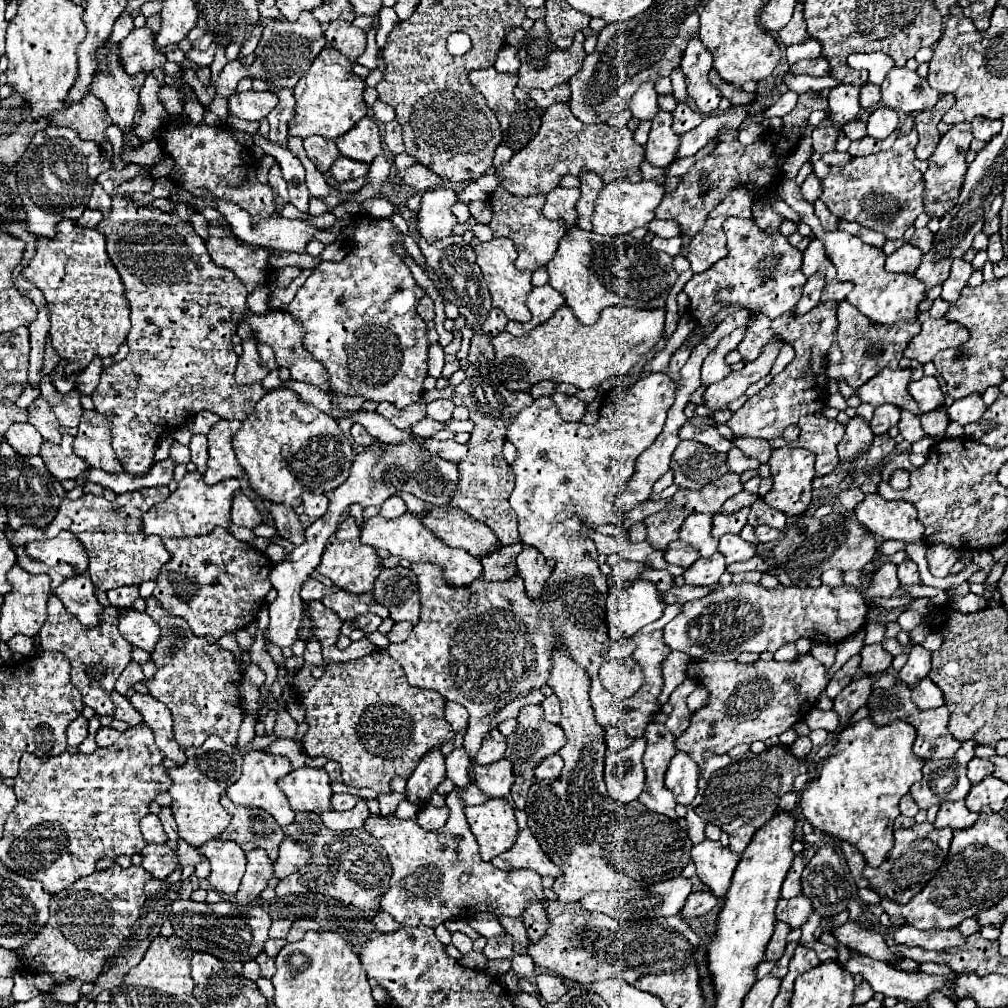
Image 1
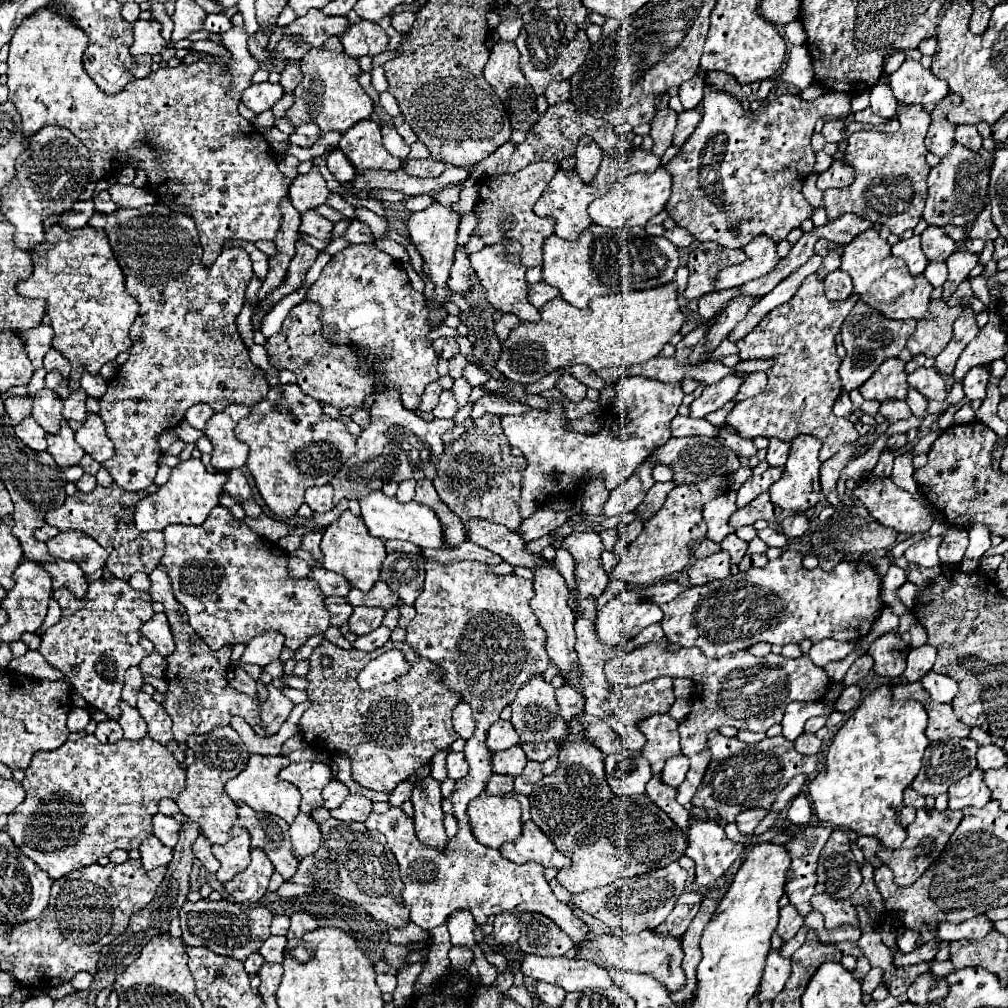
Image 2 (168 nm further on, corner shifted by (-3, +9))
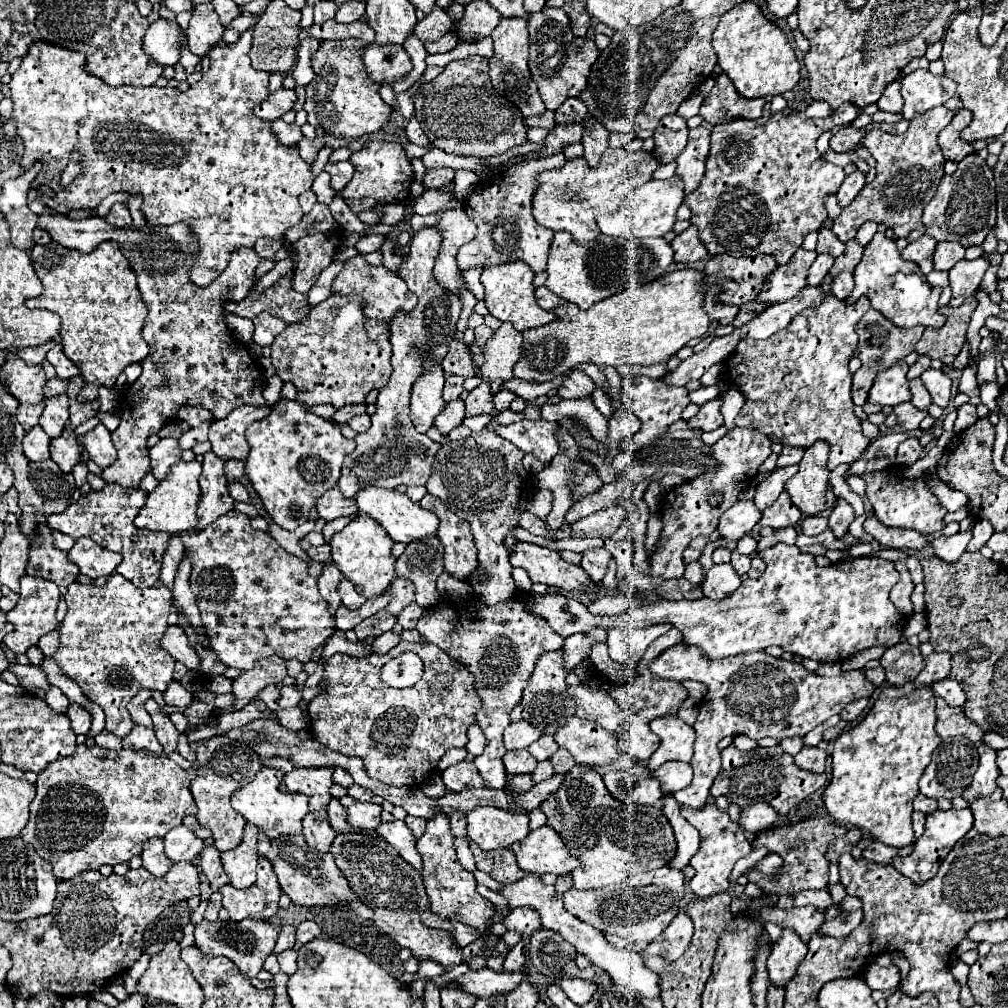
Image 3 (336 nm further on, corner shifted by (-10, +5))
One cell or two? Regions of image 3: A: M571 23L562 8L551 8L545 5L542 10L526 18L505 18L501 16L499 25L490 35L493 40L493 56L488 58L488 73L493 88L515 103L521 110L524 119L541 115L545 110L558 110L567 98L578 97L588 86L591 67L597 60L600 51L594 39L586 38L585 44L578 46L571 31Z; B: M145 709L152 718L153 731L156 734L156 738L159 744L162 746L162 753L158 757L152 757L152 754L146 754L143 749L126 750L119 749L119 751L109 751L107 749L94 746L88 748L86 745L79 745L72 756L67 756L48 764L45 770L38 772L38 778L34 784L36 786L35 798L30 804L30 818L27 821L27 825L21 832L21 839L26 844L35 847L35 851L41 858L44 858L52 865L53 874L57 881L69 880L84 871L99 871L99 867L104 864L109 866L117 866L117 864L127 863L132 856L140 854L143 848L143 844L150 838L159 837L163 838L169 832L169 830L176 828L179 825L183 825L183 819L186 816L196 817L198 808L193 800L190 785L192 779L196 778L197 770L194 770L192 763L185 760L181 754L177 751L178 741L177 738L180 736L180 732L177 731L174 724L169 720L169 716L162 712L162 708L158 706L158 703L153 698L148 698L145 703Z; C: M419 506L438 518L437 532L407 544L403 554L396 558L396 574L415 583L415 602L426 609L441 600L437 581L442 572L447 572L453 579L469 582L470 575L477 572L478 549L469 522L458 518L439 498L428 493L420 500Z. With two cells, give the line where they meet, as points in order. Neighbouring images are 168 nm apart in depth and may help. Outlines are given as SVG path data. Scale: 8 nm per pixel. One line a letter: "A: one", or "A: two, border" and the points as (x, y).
A: two, border (526, 19), (529, 52), (527, 64), (530, 77), (536, 85), (537, 94), (546, 109)
B: two, border (162, 753), (181, 767), (191, 767)
C: two, border (436, 534), (443, 546), (444, 571)

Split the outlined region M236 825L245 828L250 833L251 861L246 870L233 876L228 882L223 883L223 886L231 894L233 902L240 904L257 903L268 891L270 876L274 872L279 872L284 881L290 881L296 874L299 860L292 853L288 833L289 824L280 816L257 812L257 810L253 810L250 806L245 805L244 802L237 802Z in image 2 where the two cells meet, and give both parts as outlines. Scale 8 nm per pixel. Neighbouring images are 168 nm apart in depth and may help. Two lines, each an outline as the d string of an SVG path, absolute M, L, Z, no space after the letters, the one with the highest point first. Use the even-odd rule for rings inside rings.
M237 802L237 823L250 833L251 848L266 852L284 881L290 881L296 874L299 860L292 853L289 838L289 824L280 816L257 812L244 802Z
M251 848L251 861L248 868L223 883L231 894L233 902L240 904L257 903L268 891L270 876L275 872L274 865L266 852L260 848Z

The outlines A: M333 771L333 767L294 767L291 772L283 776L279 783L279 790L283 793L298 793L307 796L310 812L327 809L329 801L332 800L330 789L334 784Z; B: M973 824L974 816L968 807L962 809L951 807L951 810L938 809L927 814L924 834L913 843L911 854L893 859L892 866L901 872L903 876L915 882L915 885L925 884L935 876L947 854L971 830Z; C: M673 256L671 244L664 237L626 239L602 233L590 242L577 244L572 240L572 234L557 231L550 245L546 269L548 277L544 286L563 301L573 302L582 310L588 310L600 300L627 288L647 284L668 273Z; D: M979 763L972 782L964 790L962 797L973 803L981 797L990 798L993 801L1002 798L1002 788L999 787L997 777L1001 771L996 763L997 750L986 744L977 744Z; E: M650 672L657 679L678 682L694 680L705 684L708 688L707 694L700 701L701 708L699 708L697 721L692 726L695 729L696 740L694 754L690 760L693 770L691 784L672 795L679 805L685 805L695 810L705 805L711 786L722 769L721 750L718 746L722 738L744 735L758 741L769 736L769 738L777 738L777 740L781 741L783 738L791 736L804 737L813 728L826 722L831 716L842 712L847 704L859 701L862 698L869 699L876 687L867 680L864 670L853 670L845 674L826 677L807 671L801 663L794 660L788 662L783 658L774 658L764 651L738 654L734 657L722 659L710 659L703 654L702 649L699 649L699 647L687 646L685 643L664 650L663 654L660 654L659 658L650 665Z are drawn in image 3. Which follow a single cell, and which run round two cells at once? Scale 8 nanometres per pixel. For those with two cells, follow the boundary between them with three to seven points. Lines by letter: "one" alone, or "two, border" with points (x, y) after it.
A: one
B: one
C: one
D: one
E: one

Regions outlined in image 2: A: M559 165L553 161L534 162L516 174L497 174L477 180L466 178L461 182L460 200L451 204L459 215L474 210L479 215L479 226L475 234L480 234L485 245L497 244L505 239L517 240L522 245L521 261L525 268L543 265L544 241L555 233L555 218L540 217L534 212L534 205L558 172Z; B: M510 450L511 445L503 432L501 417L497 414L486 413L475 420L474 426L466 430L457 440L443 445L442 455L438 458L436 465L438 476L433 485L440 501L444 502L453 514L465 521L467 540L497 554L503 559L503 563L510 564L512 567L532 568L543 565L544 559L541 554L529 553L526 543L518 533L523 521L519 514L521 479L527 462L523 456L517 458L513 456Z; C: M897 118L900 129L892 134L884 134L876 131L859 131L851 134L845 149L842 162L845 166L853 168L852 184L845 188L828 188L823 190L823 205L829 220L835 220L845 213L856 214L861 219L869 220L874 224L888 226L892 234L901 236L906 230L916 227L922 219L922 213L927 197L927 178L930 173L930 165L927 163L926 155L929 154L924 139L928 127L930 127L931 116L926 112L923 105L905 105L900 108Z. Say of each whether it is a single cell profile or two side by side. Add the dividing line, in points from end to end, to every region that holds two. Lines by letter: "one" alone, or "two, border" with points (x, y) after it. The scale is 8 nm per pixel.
A: two, border (478, 180), (478, 193), (473, 209)
B: two, border (465, 521), (469, 517), (484, 517), (489, 521), (502, 523), (510, 530), (517, 532)
C: one

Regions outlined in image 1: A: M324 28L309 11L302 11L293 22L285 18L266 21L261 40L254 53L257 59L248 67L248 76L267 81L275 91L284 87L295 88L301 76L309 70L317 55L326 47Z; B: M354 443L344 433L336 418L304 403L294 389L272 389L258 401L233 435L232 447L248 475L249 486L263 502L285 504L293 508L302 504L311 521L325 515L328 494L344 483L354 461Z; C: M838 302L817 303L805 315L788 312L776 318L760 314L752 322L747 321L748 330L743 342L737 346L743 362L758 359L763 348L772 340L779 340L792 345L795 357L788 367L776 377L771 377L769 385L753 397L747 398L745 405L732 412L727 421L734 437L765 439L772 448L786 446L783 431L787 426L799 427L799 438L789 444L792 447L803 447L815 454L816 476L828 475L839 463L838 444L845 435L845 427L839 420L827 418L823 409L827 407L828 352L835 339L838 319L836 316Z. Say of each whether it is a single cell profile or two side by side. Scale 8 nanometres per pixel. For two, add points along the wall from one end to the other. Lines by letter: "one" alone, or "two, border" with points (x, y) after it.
A: one
B: two, border (326, 495), (320, 491), (306, 490), (301, 495), (302, 503)
C: one

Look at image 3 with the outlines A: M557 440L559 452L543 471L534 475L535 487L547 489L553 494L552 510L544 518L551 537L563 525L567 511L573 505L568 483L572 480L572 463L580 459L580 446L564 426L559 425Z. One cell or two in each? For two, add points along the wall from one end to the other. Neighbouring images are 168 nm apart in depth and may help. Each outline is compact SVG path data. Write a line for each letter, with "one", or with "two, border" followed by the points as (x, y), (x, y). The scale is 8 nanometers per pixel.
A: one

